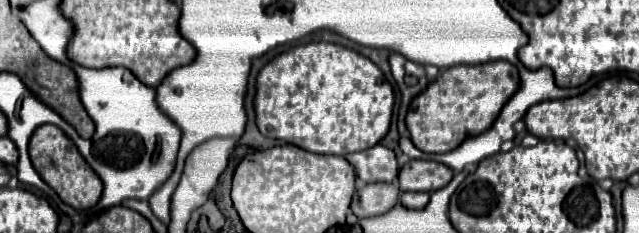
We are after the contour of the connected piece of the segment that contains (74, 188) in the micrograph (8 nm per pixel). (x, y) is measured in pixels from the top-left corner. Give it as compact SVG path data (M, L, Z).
M43 124L35 130L35 134L29 140L29 156L39 172L39 176L57 192L57 196L69 204L75 210L93 208L103 192L103 182L99 176L91 170L91 166L81 158L79 150L73 146L73 142L65 136L65 132L53 124Z

